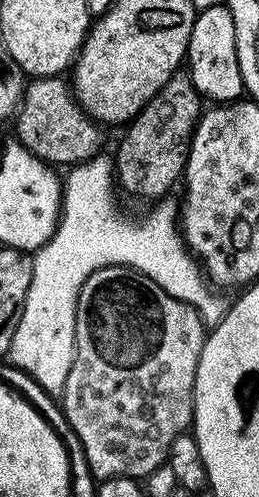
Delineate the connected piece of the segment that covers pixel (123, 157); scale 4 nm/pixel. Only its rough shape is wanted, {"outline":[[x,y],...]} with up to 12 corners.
{"outline":[[178,72],[127,123],[119,189],[160,200],[181,181],[202,99]]}

